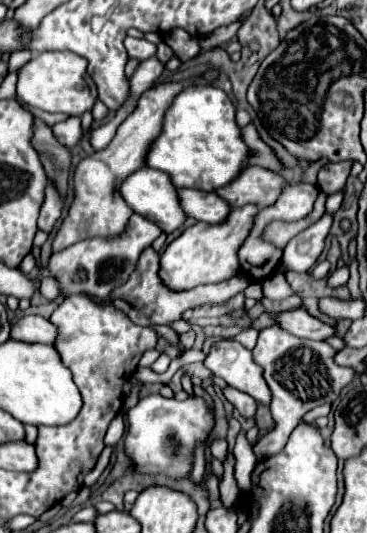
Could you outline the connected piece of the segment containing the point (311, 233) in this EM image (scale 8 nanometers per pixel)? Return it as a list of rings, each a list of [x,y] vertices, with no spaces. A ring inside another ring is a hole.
[[[324,213],[314,225],[310,225],[308,229],[290,239],[282,257],[286,271],[304,273],[316,265],[324,249],[324,239],[330,231],[330,225],[332,225],[332,215]]]

